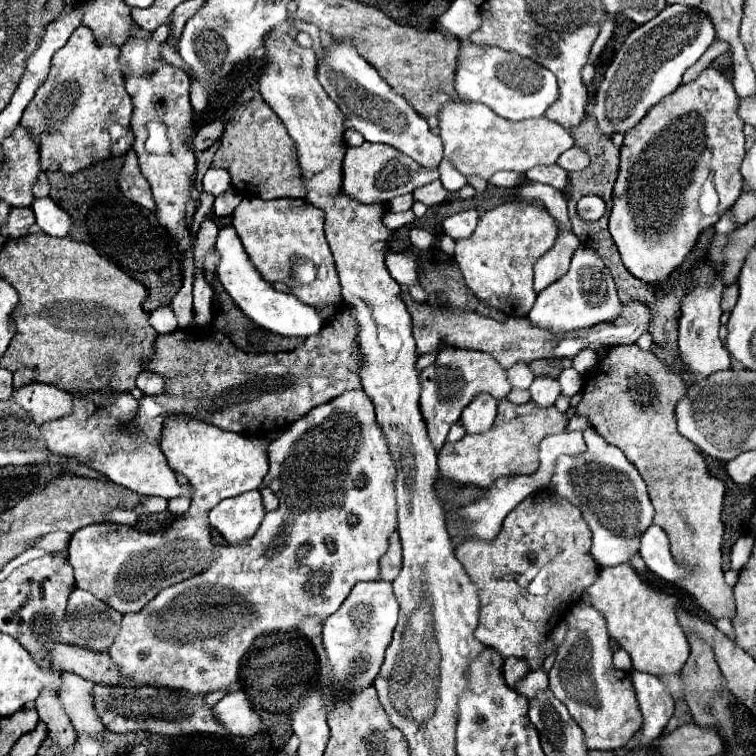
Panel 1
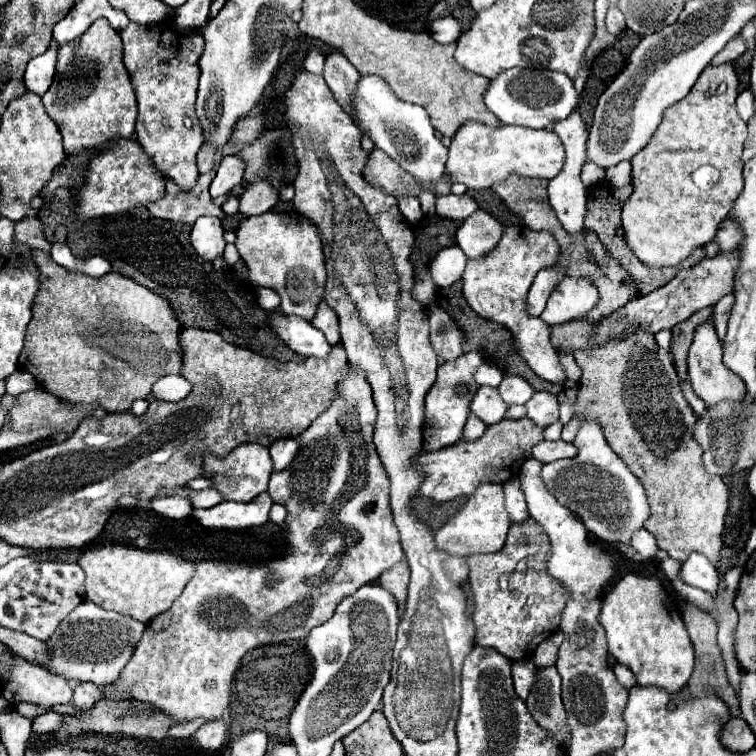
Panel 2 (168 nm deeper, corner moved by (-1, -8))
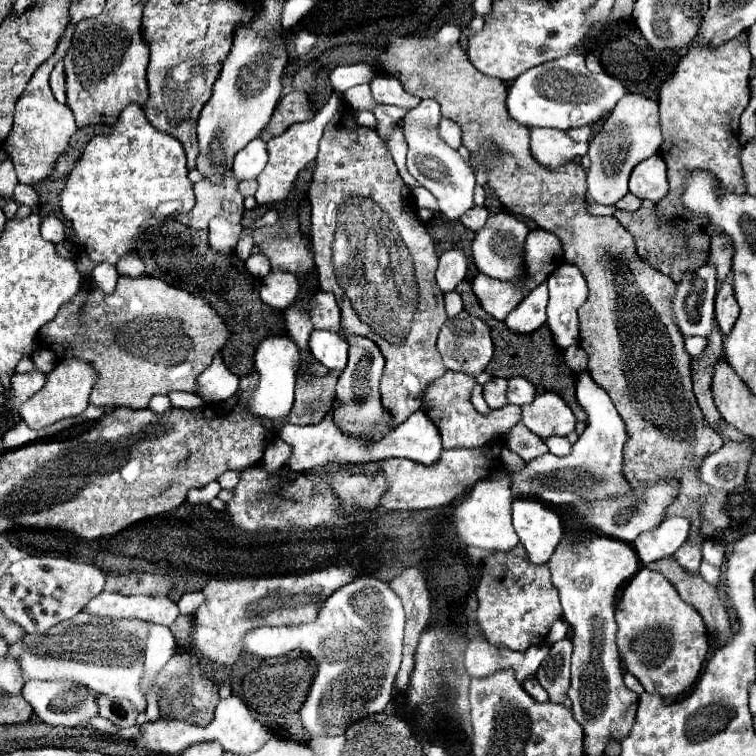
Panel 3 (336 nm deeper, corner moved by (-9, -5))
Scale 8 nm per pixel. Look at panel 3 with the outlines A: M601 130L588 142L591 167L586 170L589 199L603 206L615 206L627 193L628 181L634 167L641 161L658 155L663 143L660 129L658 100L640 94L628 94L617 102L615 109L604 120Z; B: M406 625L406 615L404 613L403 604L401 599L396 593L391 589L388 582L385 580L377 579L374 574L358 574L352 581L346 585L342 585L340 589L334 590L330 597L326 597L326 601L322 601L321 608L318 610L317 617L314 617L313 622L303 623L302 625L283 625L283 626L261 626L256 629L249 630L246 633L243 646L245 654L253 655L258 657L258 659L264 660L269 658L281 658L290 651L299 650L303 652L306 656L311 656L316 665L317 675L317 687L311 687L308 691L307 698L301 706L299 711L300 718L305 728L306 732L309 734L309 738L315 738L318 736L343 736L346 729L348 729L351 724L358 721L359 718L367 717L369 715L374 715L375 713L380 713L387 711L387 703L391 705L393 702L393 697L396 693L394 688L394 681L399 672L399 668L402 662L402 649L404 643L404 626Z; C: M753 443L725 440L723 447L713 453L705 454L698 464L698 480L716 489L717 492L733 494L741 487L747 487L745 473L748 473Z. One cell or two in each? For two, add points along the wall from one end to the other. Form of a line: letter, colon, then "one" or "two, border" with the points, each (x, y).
A: one
B: one
C: one

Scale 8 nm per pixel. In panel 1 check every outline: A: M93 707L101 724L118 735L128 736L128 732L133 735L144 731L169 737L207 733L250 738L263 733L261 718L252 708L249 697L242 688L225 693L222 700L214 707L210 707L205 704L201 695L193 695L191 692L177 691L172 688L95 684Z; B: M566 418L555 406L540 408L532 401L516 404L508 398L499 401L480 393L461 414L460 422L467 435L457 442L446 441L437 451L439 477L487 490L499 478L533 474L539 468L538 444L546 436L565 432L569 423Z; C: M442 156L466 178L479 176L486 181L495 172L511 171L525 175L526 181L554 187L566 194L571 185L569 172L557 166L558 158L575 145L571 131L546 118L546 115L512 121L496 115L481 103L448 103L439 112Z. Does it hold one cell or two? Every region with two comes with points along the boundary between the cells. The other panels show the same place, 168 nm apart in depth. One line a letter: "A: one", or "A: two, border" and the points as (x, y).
A: two, border (212, 707), (211, 715), (228, 733)
B: two, border (499, 401), (495, 417), (487, 430), (480, 433), (467, 434)
C: two, border (556, 165), (535, 165), (525, 174)

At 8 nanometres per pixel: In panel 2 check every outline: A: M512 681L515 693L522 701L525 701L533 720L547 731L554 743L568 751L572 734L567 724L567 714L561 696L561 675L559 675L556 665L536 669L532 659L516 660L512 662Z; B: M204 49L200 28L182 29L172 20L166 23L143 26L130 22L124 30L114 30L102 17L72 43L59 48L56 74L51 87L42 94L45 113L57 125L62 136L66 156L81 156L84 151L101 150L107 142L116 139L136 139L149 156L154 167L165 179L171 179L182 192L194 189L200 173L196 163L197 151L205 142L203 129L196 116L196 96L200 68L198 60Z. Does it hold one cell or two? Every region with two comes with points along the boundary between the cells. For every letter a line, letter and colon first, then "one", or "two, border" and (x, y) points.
A: two, border (536, 669), (532, 686), (525, 700)
B: two, border (120, 31), (121, 58), (130, 79), (137, 107), (137, 115), (133, 127), (135, 137)

